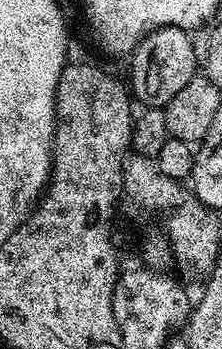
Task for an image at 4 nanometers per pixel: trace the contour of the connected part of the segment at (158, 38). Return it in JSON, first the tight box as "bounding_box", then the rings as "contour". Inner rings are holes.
{"bounding_box":[129,27,199,108],"contour":[[[159,27],[151,31],[132,52],[129,71],[129,89],[134,100],[142,106],[164,108],[194,76],[199,67],[197,49],[184,28]]]}

